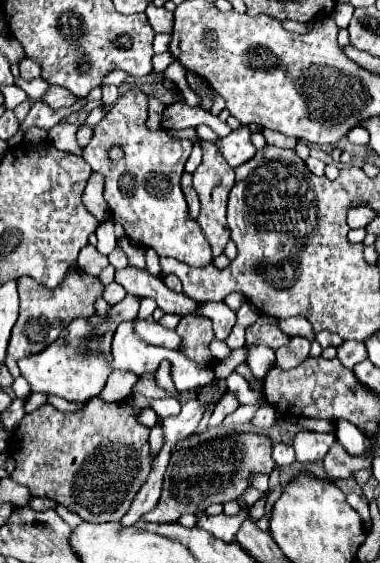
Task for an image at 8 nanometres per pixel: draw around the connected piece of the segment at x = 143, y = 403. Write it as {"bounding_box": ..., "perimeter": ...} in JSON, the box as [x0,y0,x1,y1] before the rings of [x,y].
{"bounding_box":[132,375,168,407],"perimeter":[[[142,375],[132,389],[132,395],[136,399],[136,407],[148,407],[148,401],[154,397],[168,397],[168,393],[154,385],[152,375]]]}

